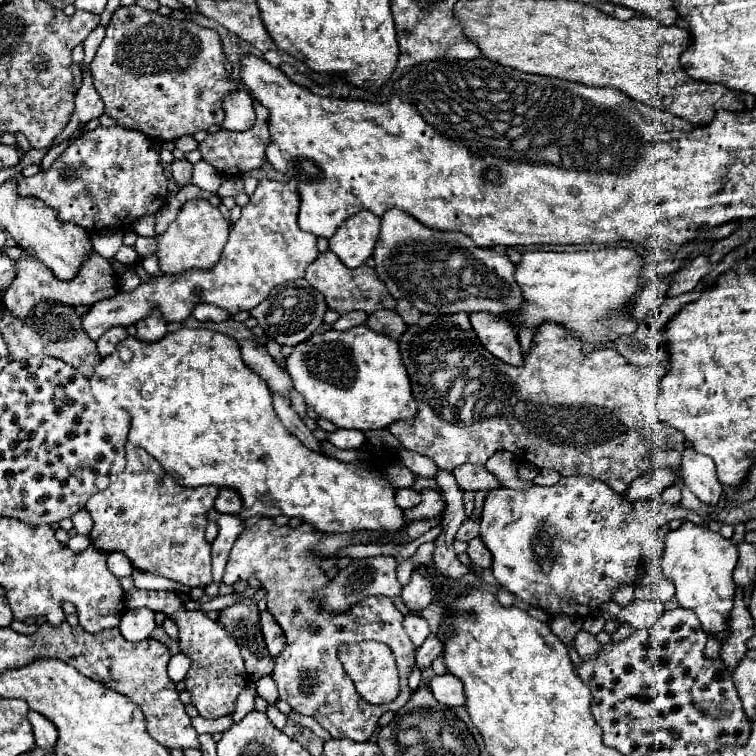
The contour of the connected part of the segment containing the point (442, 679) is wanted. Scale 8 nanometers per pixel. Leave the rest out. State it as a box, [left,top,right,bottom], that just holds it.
[429,674,465,706]

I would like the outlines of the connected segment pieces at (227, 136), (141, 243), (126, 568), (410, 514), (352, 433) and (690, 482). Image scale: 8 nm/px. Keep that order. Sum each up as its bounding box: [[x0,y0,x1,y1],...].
[[199,102,269,176],[133,236,157,256],[107,552,133,578],[405,490,445,522],[327,430,365,450],[681,448,723,504]]

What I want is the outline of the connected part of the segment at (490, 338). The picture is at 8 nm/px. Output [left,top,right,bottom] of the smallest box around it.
[471,314,523,368]

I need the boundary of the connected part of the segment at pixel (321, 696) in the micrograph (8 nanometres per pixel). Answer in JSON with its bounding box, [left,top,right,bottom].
[223,518,415,742]

